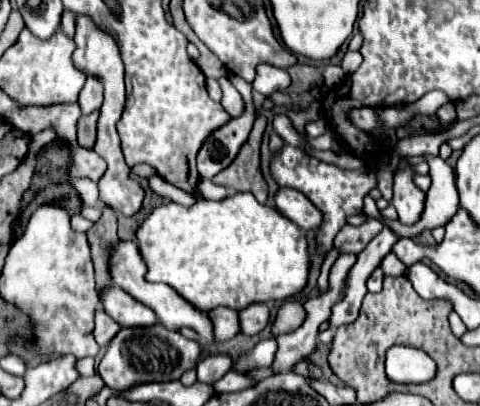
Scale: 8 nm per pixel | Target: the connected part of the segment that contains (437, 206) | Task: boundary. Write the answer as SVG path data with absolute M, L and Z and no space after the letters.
M427 156L427 160L429 160L433 184L427 192L425 212L421 220L415 226L403 226L401 222L383 220L383 224L391 226L391 230L395 230L399 238L415 238L423 230L445 226L451 220L451 216L455 216L459 210L459 194L451 166L447 166L447 162L441 160L439 156Z

